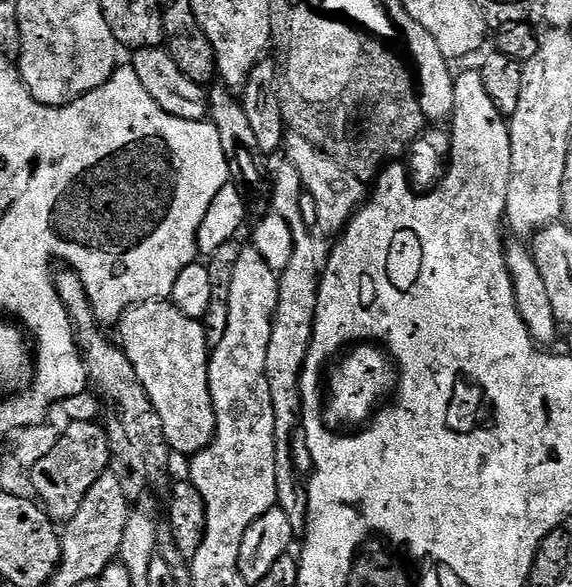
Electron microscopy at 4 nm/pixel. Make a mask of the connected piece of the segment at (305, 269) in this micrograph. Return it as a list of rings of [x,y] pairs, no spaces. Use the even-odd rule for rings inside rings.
[[[284,153],[268,155],[267,178],[273,187],[272,213],[283,216],[287,220],[287,226],[291,228],[293,236],[293,251],[291,261],[287,268],[280,271],[279,304],[277,314],[273,318],[271,330],[271,344],[267,344],[267,380],[271,384],[271,404],[275,404],[275,436],[277,437],[277,506],[283,512],[287,512],[287,520],[291,520],[291,528],[294,532],[304,531],[309,521],[309,492],[303,478],[297,475],[297,466],[293,463],[293,433],[298,433],[301,416],[301,373],[305,367],[305,361],[309,355],[309,345],[313,339],[313,325],[317,315],[317,293],[321,290],[321,275],[323,273],[323,250],[317,243],[318,235],[311,229],[310,223],[303,220],[303,208],[301,207],[301,195],[303,187],[301,177],[295,168],[295,164]]]

